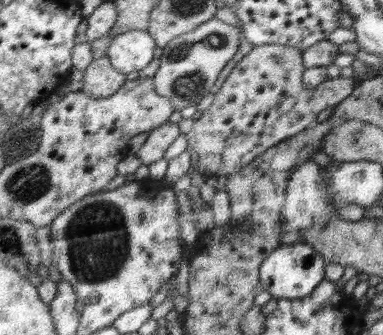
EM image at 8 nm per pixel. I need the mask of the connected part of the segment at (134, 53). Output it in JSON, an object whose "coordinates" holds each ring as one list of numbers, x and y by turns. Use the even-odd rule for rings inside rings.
{"coordinates":[[134,29,117,34,110,41,106,54,114,70,128,75,149,66,154,60,155,50,157,46,150,33]]}

